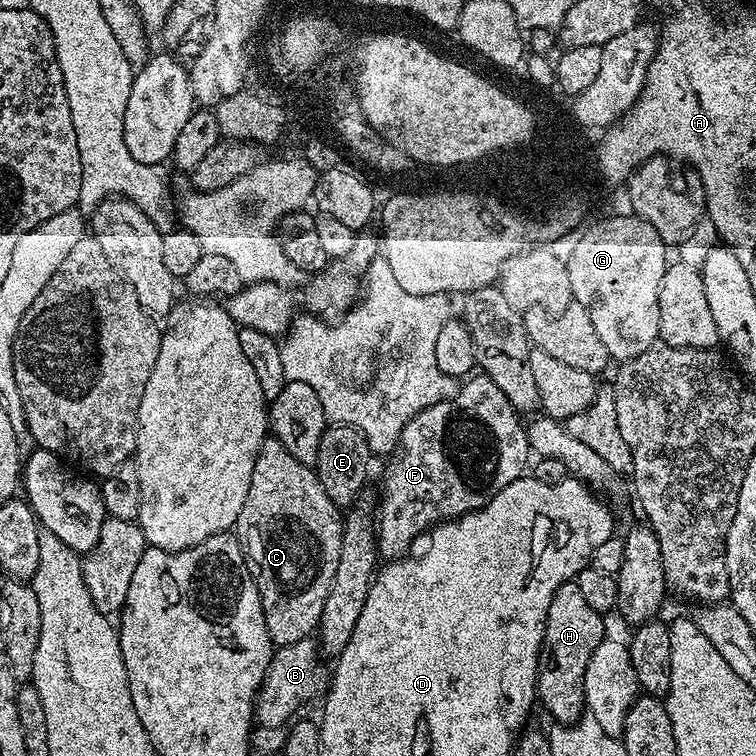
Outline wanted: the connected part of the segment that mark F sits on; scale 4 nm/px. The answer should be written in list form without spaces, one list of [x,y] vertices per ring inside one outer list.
[[[476,374],[461,383],[454,398],[422,410],[404,424],[399,445],[384,472],[384,489],[380,492],[380,516],[375,521],[376,547],[385,561],[405,556],[414,538],[445,521],[485,508],[510,482],[521,479],[530,468],[528,434],[521,413],[486,375]]]

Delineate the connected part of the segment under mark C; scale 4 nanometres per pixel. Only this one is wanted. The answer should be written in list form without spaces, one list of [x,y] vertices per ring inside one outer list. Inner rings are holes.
[[[275,438],[264,439],[254,462],[254,478],[250,478],[246,502],[242,502],[242,514],[238,514],[234,525],[234,535],[246,553],[246,563],[260,595],[266,630],[270,630],[273,645],[309,639],[319,629],[322,606],[326,606],[326,594],[330,594],[334,570],[338,570],[343,533],[341,509],[336,507],[330,494],[322,490],[322,482],[315,471],[298,462],[282,442]]]

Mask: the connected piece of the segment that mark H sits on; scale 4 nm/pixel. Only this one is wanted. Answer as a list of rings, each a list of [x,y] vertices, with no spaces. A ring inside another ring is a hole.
[[[575,582],[558,586],[550,598],[550,610],[544,623],[544,645],[540,648],[540,671],[536,673],[539,703],[553,716],[557,725],[574,724],[585,715],[584,675],[590,654],[606,638],[605,617],[594,610],[579,592]]]

